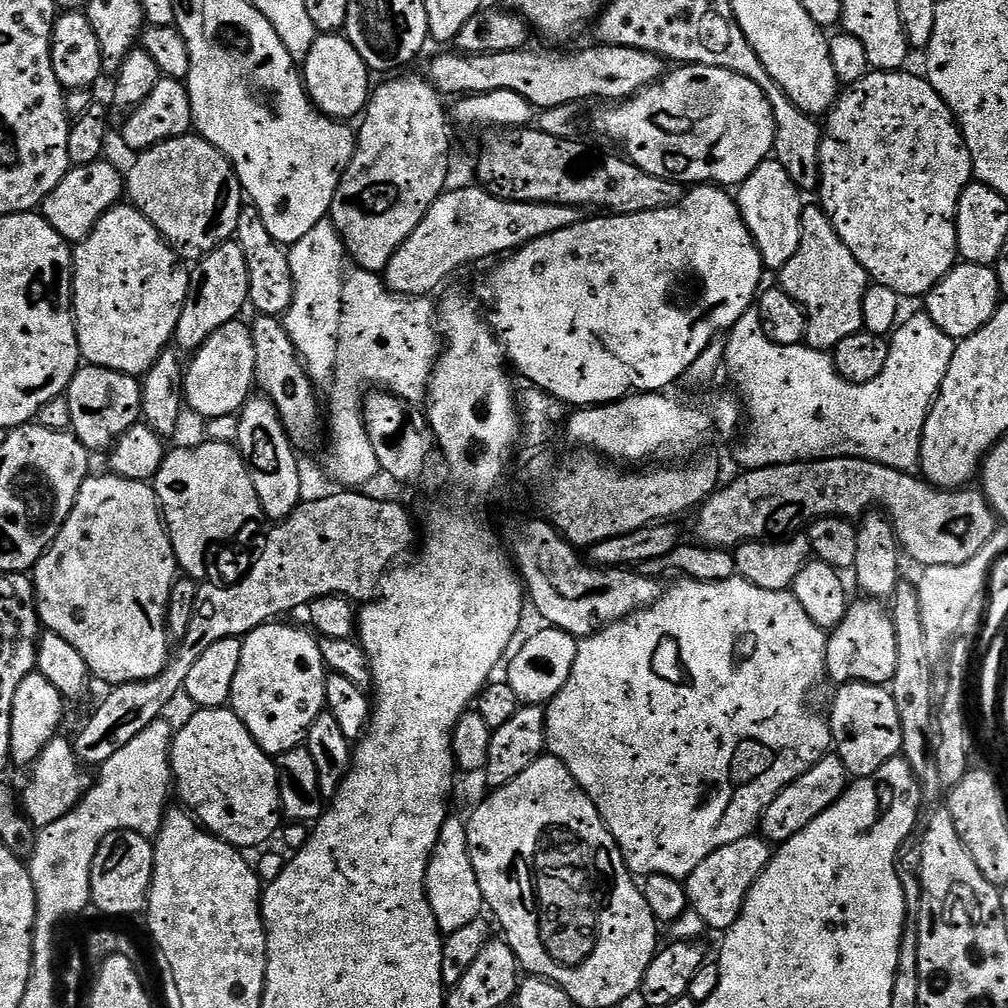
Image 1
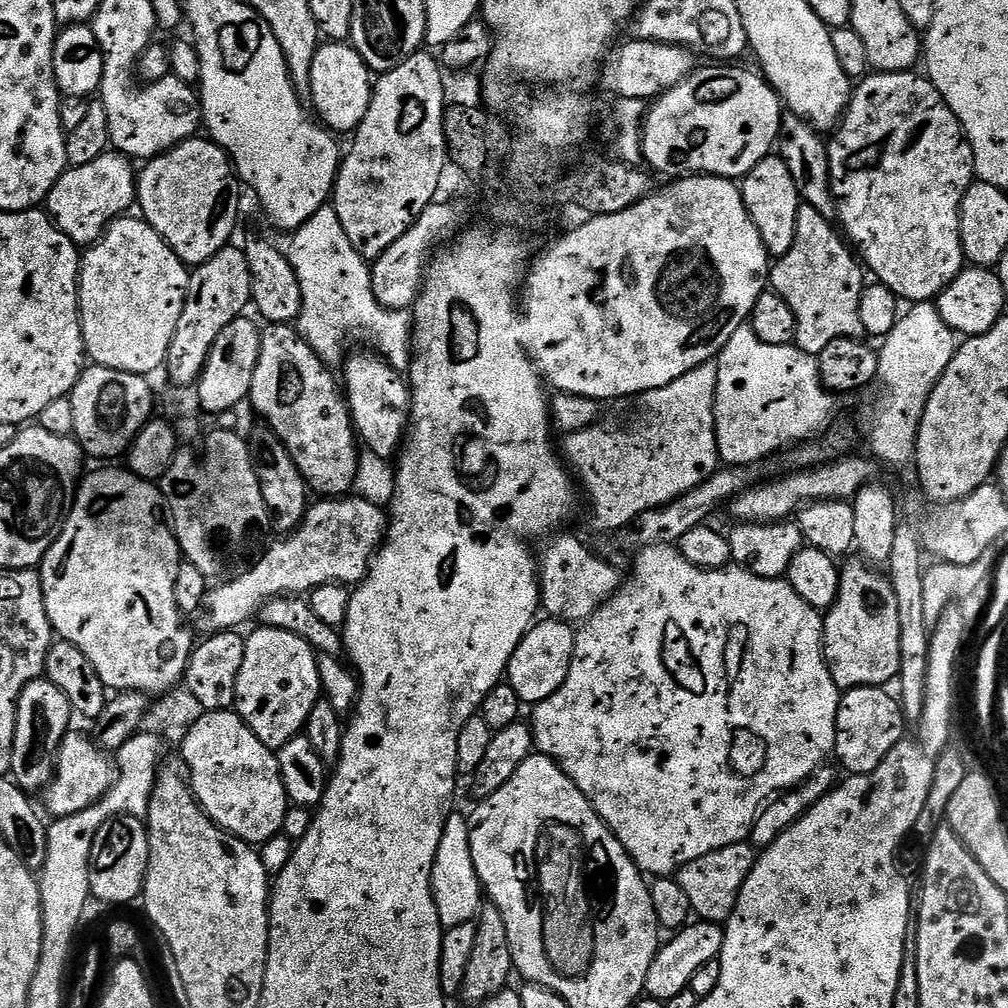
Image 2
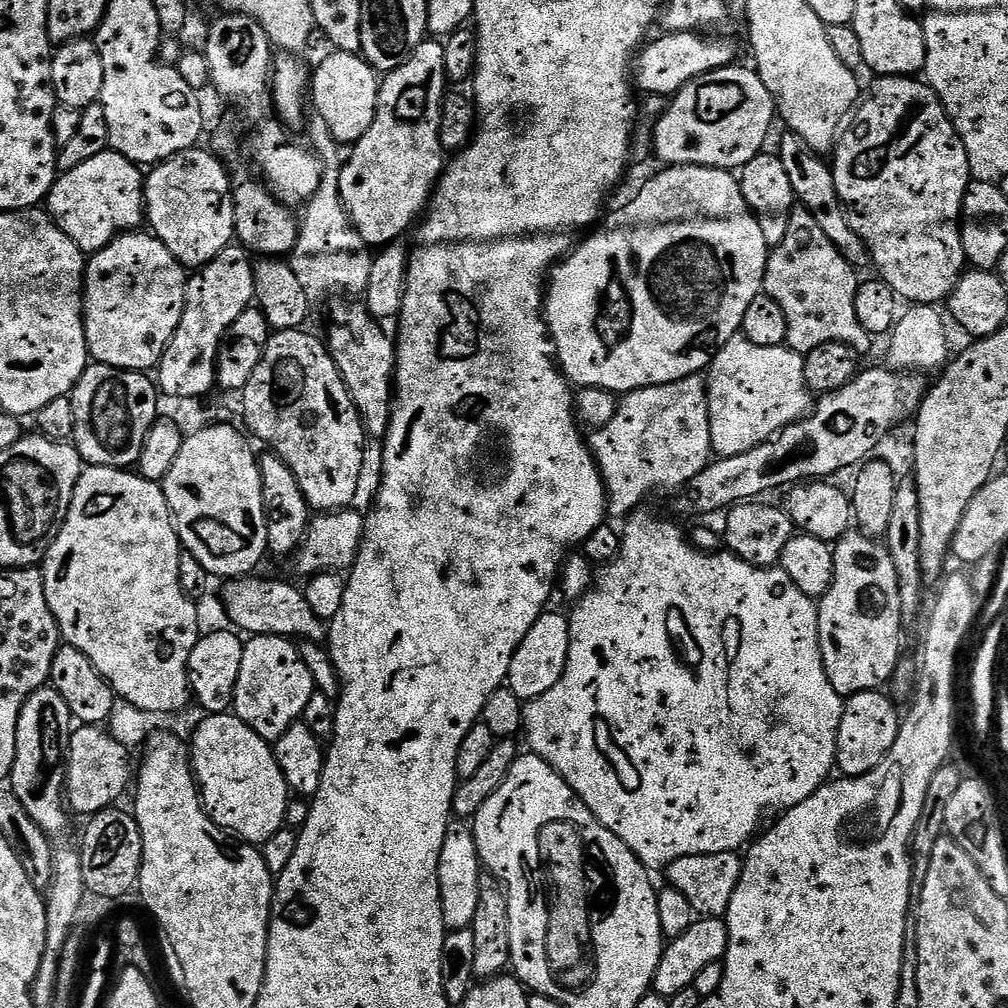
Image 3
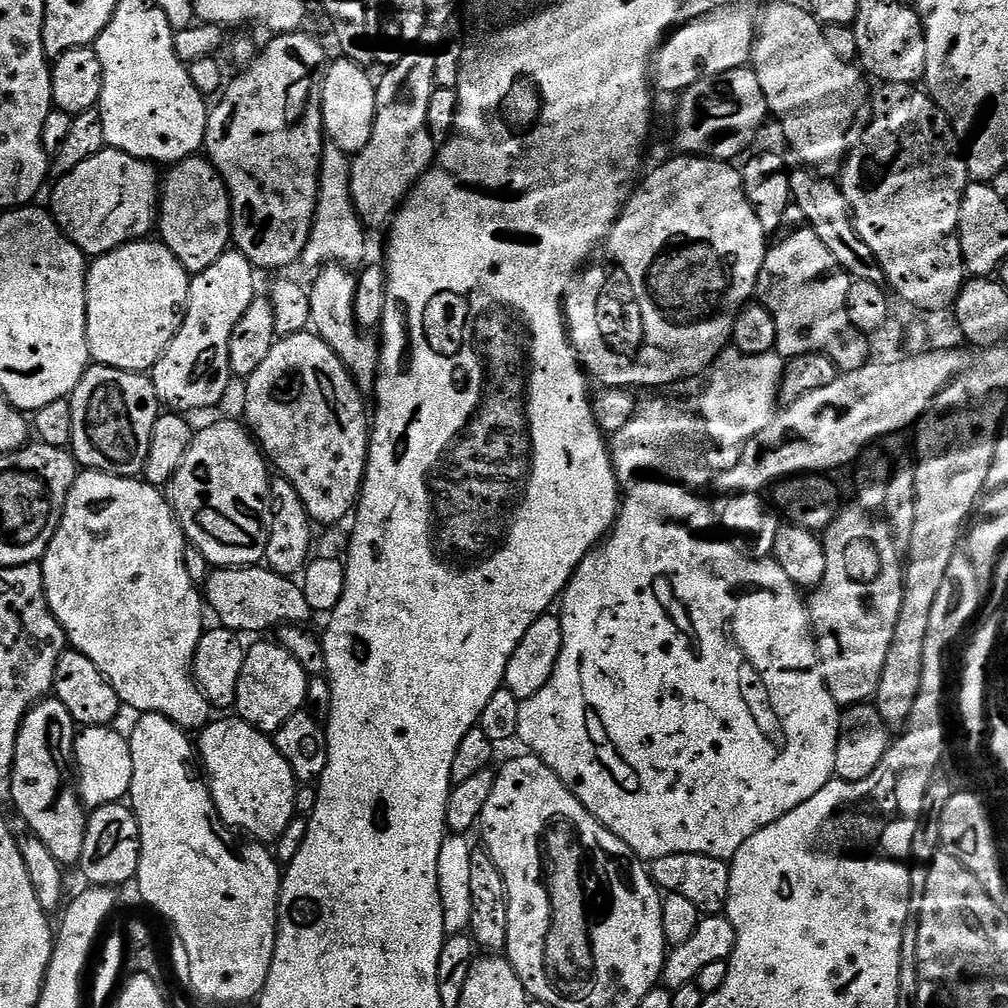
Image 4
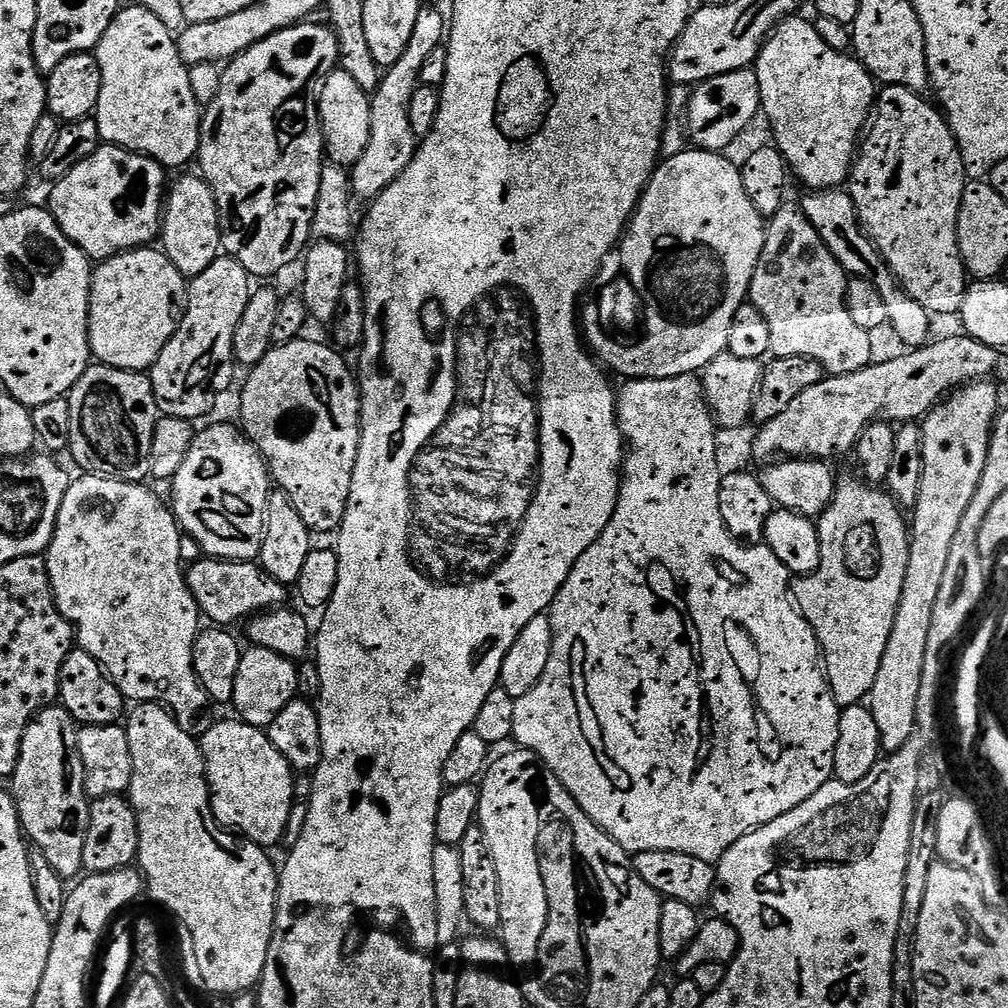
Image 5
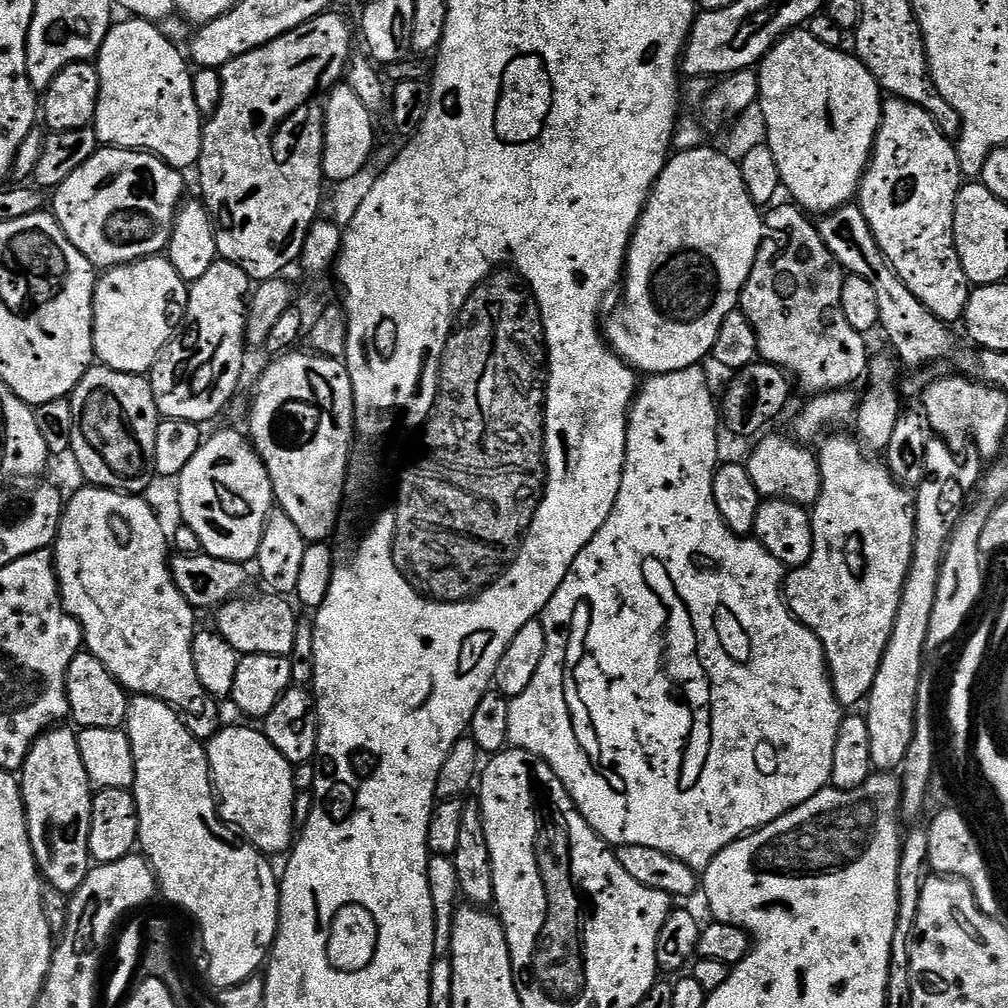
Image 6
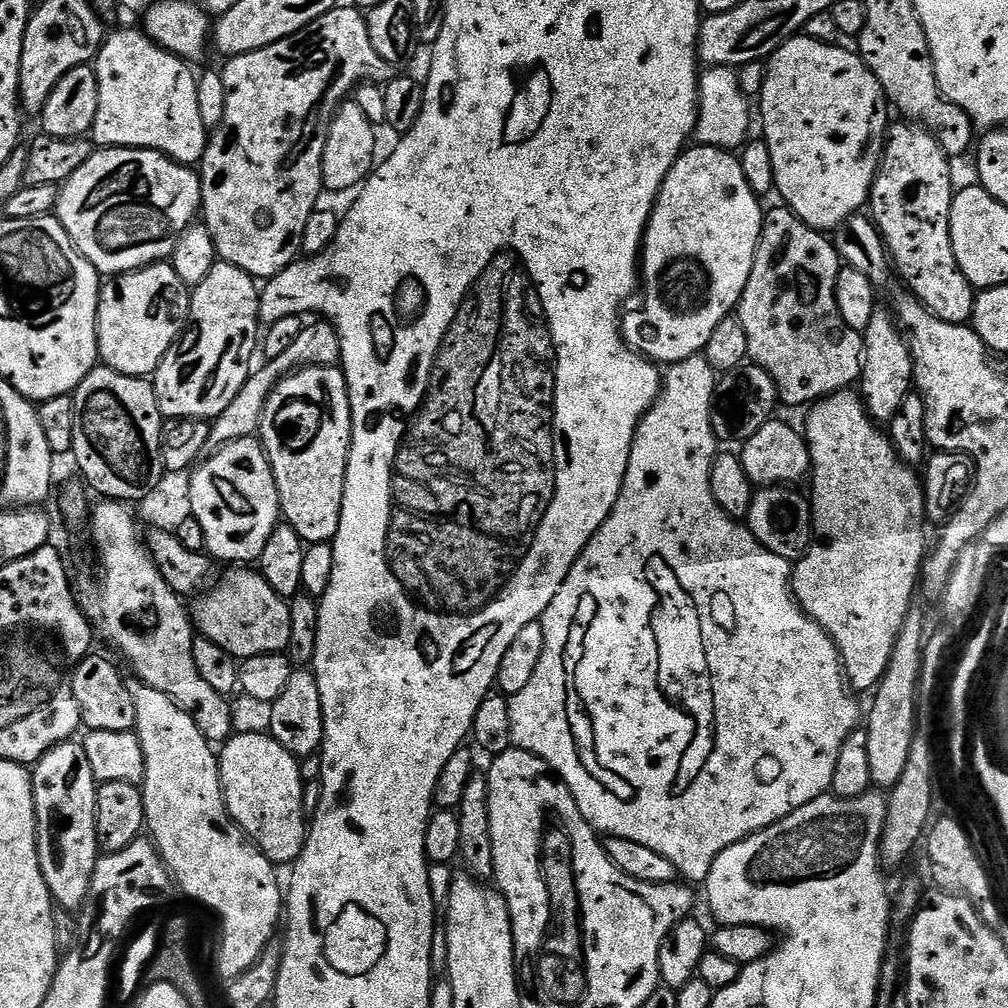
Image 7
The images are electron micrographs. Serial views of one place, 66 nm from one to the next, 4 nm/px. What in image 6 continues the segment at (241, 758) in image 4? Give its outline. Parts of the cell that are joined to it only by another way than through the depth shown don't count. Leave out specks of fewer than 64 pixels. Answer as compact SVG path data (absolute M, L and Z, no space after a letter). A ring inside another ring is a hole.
M221 727L220 731L207 740L206 747L208 749L208 765L212 771L212 786L218 801L220 817L224 819L224 823L235 829L243 839L253 844L262 853L287 853L294 843L294 829L297 827L294 818L294 802L297 791L294 786L293 764L272 745L259 727Z

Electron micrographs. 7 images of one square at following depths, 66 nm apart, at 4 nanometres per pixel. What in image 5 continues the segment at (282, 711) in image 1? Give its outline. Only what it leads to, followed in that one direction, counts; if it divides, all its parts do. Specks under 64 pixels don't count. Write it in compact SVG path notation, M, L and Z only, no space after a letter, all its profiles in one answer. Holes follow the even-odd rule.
M248 646L240 653L238 662L238 678L234 678L234 694L231 707L236 708L235 715L245 724L255 728L268 729L286 710L291 700L297 699L298 674L297 665L287 660L282 654L274 654L274 650Z

